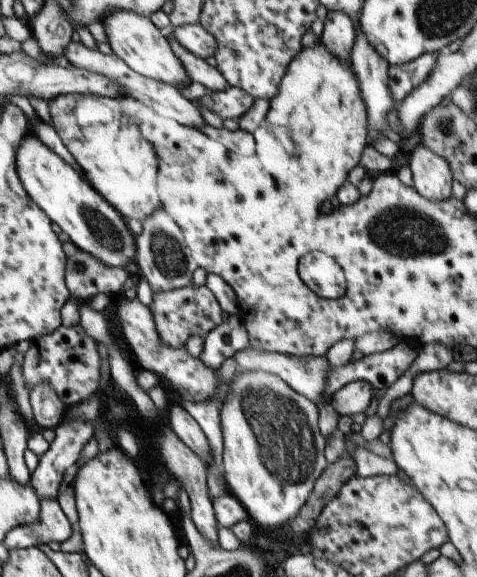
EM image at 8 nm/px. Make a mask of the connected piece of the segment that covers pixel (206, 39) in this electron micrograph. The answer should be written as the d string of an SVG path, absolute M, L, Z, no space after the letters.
M199 23L170 26L166 32L172 34L185 50L191 51L202 59L208 59L216 53L216 38Z

